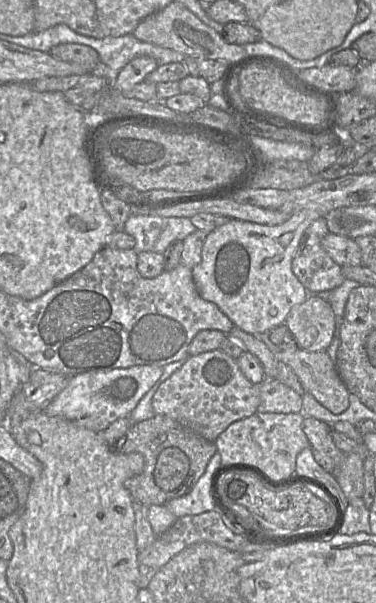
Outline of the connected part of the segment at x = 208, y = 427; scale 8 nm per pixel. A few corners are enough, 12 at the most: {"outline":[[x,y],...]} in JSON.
{"outline":[[220,349],[187,357],[152,400],[212,442],[256,413],[259,385]]}

